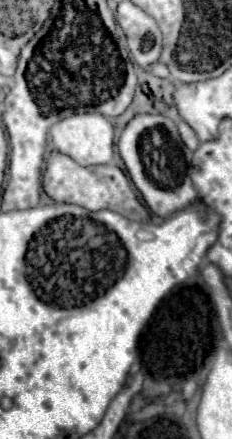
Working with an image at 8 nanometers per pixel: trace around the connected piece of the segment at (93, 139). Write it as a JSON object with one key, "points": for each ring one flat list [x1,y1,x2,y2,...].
{"points":[[77,113,71,117,61,119,55,123,49,131,51,143,61,153,69,155,73,161,81,165,97,165,97,163,109,163,113,159,113,125,107,117,99,113]]}

